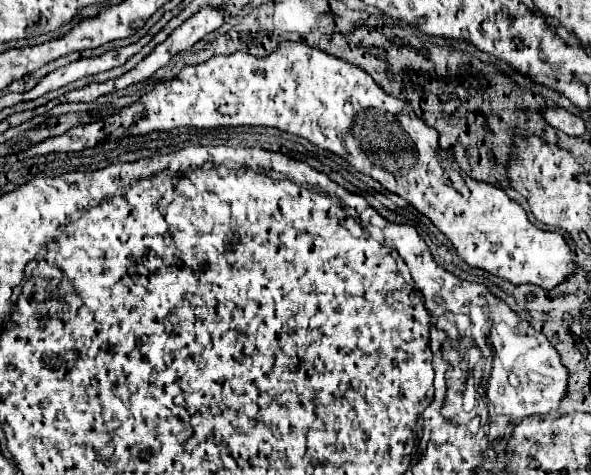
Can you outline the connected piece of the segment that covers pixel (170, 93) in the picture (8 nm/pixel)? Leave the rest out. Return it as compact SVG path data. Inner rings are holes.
M285 41L279 45L277 51L261 59L237 51L231 55L211 57L201 65L187 65L175 79L171 79L171 89L163 89L163 93L149 91L137 103L127 107L127 113L115 113L89 125L77 125L59 137L51 137L33 145L31 149L35 149L35 155L47 155L55 151L83 151L105 141L109 135L113 139L117 139L117 135L147 135L153 131L171 131L183 125L219 127L191 129L191 139L183 145L261 145L263 127L275 127L285 133L311 139L313 145L349 161L359 173L373 177L385 189L409 201L419 213L427 215L433 225L451 241L457 255L467 265L485 269L495 277L511 281L513 285L533 283L543 289L551 289L575 271L575 263L563 235L559 231L537 229L533 223L529 223L523 207L511 201L503 189L465 177L470 190L469 197L455 193L455 187L451 185L451 181L447 181L447 173L443 173L443 169L447 169L447 165L452 162L454 170L459 170L460 174L463 171L455 163L453 155L445 155L439 149L435 129L427 127L425 121L413 113L411 105L387 95L363 69L335 59L321 49L313 49L305 43Z

